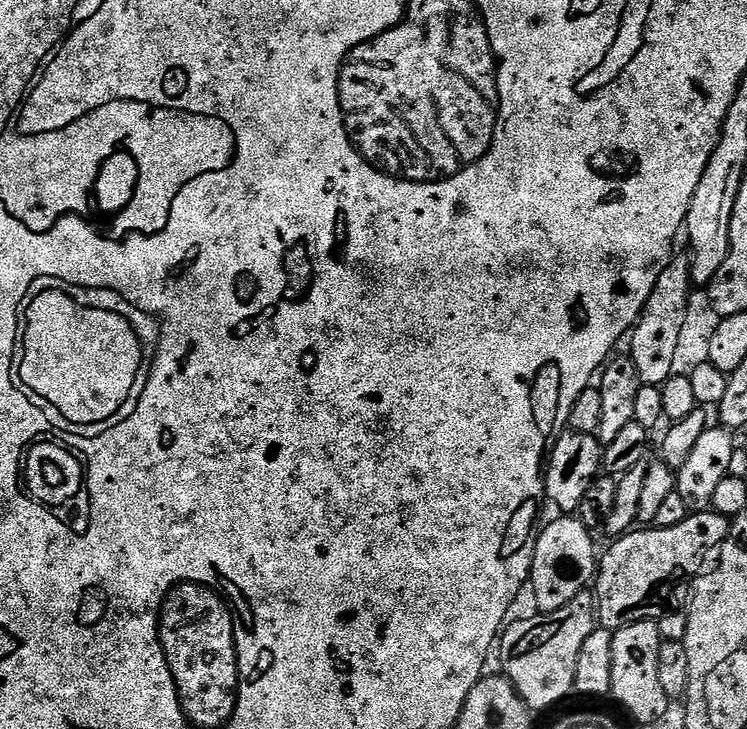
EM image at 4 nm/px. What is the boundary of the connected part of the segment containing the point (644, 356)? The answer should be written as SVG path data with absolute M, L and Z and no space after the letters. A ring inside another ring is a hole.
M673 255L672 261L662 270L658 282L644 307L644 313L636 321L636 327L630 333L632 352L630 358L638 366L641 384L663 386L673 375L676 355L680 352L680 335L684 332L684 323L688 320L688 295L694 291L692 282L692 262L687 255Z

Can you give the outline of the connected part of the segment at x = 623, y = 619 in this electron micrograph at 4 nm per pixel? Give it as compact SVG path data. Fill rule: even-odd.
M709 510L689 513L686 519L677 524L677 526L638 528L617 537L605 556L603 553L594 580L596 613L599 625L616 631L626 627L626 625L632 625L636 621L653 619L656 613L654 613L652 605L656 602L655 592L658 586L673 579L682 578L685 575L688 575L688 578L698 576L707 565L706 558L710 552L717 551L720 545L729 539L730 535L731 521L729 517Z

